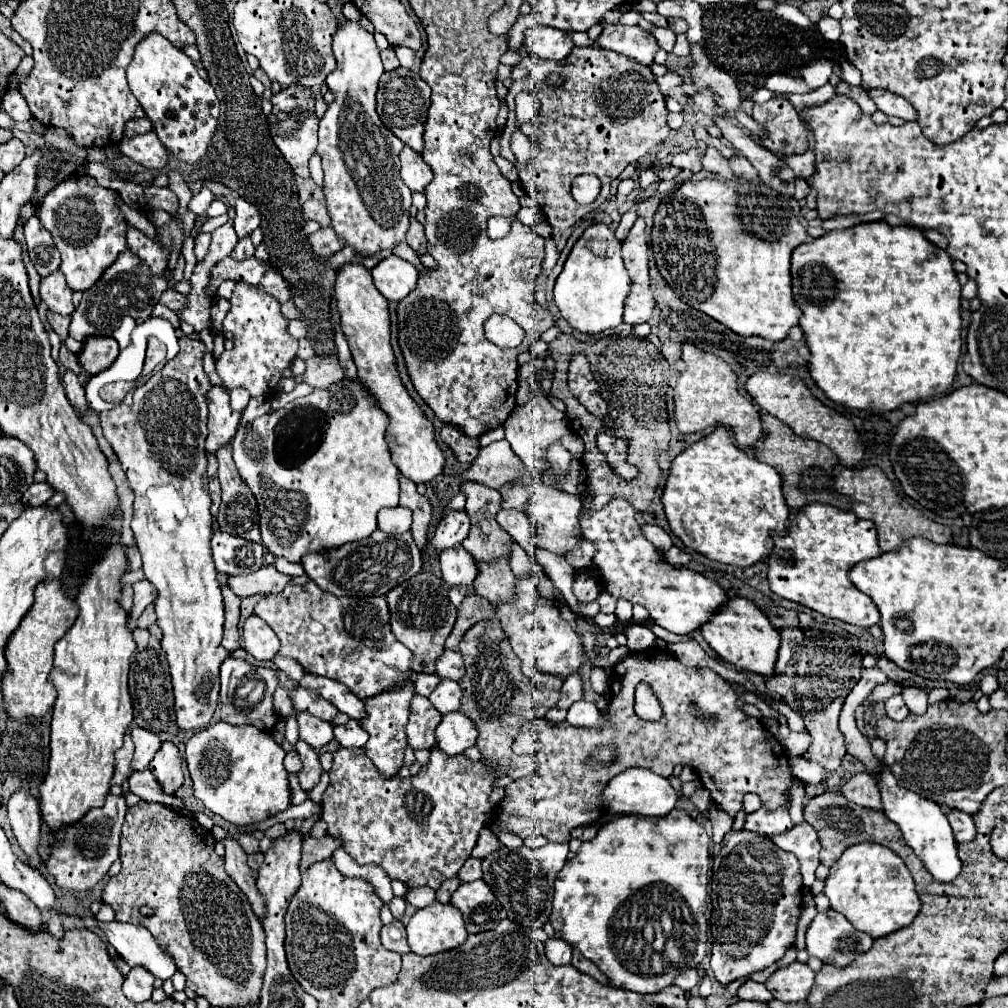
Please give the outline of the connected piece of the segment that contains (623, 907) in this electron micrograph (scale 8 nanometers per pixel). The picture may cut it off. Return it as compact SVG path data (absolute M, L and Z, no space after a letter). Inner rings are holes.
M616 816L592 840L582 842L576 856L558 872L548 920L562 934L562 940L576 946L606 974L612 988L656 994L672 986L682 970L698 968L708 952L708 844L710 836L690 816Z

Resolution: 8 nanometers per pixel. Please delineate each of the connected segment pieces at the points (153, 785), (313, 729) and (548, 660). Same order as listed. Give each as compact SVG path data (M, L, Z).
M150 770L132 772L128 778L128 784L130 784L130 792L134 792L144 802L156 802L162 806L172 806L176 810L188 810L188 806L182 798L164 794L162 786L158 784L158 780L152 776Z
M300 712L298 714L298 726L300 726L300 740L310 744L314 750L320 750L326 746L334 734L332 734L332 724L324 722L312 714Z
M526 574L522 578L516 576L516 588L514 588L512 600L508 600L504 604L492 604L492 606L494 606L496 620L502 624L502 630L506 634L514 654L518 654L518 658L522 660L522 672L528 678L532 678L532 668L536 672L568 678L570 674L578 672L580 666L586 662L602 668L607 664L615 666L630 654L626 646L619 646L605 656L599 655L595 660L586 656L576 632L572 630L572 626L566 620L562 620L558 606L540 594L534 574Z

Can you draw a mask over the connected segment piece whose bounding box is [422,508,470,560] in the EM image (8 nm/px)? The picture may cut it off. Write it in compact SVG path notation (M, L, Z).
M464 508L462 510L450 510L440 520L432 542L426 544L426 548L422 552L424 560L428 560L426 554L436 558L442 550L452 548L456 544L462 544L462 540L468 536L468 532L470 532L470 516L468 516L468 512Z

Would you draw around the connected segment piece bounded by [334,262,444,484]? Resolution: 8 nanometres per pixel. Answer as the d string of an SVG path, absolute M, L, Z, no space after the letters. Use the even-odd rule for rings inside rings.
M344 264L336 270L336 286L334 296L340 312L340 326L342 334L350 346L354 364L358 368L358 378L366 386L370 394L374 394L378 406L386 410L388 428L386 438L392 454L392 462L400 470L400 474L408 476L416 484L430 482L436 478L444 468L442 450L436 444L434 428L430 420L422 414L418 404L408 396L406 388L400 382L394 352L390 348L390 314L388 302L378 294L376 286L372 284L370 272L358 264Z

